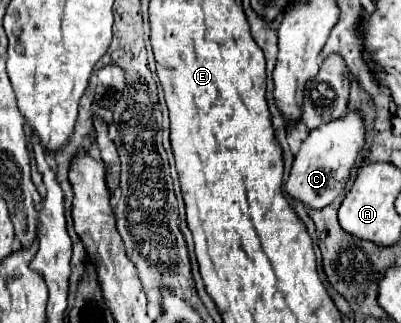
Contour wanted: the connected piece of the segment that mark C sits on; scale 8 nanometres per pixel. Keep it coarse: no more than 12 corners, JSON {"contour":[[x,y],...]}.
{"contour":[[358,111],[310,131],[286,181],[310,209],[344,193],[362,145]]}

